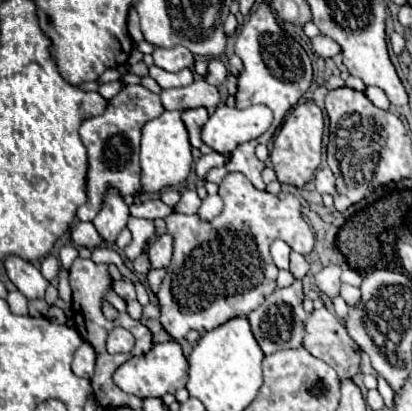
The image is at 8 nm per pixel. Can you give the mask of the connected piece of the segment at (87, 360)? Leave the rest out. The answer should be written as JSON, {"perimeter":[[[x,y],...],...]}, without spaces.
{"perimeter":[[[83,342],[73,358],[73,372],[79,378],[91,378],[93,376],[93,364],[95,364],[95,350],[91,344]]]}

